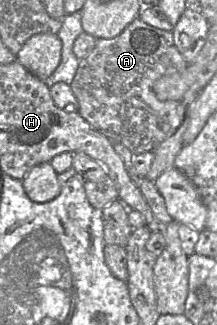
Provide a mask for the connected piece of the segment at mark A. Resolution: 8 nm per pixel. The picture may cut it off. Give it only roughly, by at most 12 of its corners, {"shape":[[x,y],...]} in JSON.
{"shape":[[136,17],[97,39],[70,84],[78,113],[134,155],[174,133],[153,85],[188,63]]}

